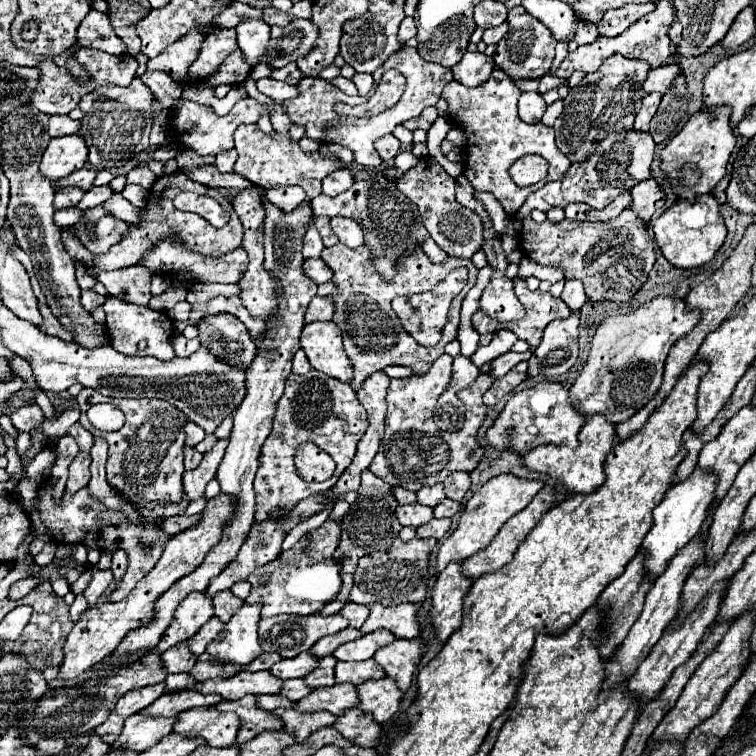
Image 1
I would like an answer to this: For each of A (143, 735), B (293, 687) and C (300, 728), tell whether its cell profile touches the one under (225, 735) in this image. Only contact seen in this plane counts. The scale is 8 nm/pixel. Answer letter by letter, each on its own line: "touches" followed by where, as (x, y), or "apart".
A: touches (174, 724)
B: apart
C: apart

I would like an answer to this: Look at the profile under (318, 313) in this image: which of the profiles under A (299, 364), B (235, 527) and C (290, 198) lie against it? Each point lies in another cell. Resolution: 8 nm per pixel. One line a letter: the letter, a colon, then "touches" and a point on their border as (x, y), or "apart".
A: apart
B: touches (306, 309)
C: apart

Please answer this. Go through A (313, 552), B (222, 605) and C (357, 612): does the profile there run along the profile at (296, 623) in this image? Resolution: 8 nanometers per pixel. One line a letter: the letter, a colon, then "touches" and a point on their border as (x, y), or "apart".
A: touches (291, 614)
B: apart
C: touches (346, 618)

